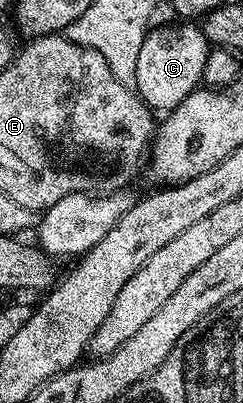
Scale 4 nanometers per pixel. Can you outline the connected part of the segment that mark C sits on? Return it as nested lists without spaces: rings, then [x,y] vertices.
[[[193,22],[175,23],[179,24],[148,29],[137,54],[134,89],[147,106],[157,112],[171,111],[200,87],[211,49],[200,25]]]

